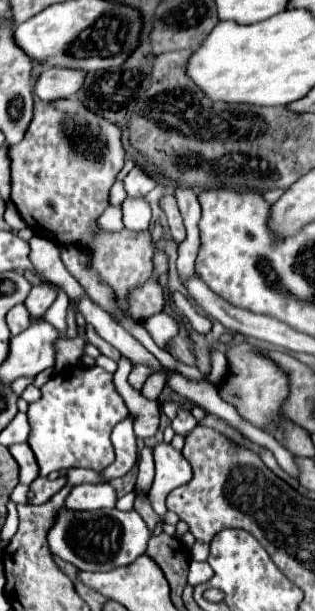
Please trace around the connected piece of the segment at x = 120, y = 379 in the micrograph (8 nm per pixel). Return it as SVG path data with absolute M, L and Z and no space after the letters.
M121 356L119 358L119 368L115 372L115 388L121 398L125 398L125 404L129 406L129 412L133 416L134 432L137 438L149 438L155 435L160 422L160 405L155 400L149 400L141 396L139 390L135 390L129 382L127 376L131 372L131 362Z

